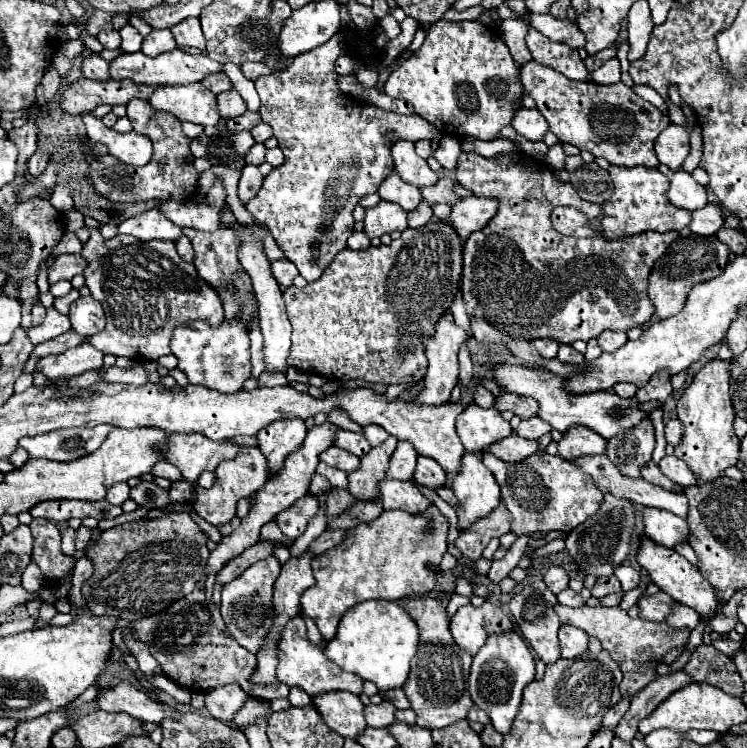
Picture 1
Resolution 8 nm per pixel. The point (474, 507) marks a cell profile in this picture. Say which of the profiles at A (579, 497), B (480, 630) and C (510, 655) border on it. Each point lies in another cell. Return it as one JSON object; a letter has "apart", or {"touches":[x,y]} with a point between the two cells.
{"A":{"touches":[493,475]},"B":"apart","C":"apart"}

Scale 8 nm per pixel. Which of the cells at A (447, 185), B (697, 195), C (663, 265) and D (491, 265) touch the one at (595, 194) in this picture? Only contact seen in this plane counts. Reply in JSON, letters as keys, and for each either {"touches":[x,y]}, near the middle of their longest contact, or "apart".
{"A":"apart","B":"apart","C":"apart","D":{"touches":[582,197]}}

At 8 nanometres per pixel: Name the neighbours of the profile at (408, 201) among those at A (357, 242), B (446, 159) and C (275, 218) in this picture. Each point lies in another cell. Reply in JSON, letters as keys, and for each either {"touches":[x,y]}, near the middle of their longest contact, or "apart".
{"A":"apart","B":"apart","C":{"touches":[383,180]}}

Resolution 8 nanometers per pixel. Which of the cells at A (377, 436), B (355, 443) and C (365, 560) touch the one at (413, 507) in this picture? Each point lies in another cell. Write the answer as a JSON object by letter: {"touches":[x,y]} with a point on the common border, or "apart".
{"A":"apart","B":"apart","C":{"touches":[408,511]}}

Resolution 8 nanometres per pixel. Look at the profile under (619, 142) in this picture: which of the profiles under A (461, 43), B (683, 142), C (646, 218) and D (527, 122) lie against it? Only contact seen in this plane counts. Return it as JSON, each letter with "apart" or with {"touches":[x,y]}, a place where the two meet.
{"A":{"touches":[521,81]},"B":{"touches":[655,142]},"C":{"touches":[633,166]},"D":{"touches":[543,117]}}

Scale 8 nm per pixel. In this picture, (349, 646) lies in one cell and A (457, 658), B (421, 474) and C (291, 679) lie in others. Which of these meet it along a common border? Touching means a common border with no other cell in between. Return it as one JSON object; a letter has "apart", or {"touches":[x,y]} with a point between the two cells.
{"A":{"touches":[417,644]},"B":"apart","C":{"touches":[341,667]}}

